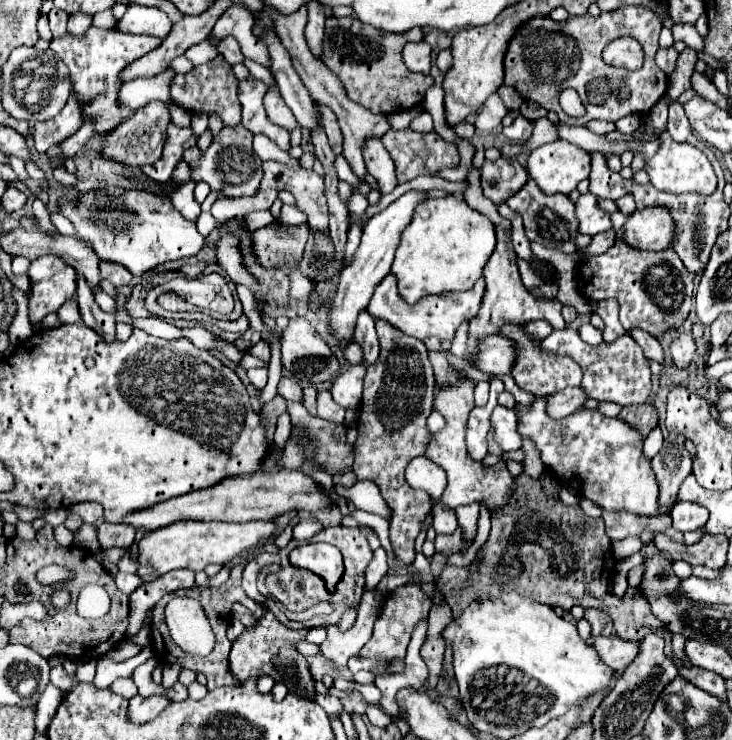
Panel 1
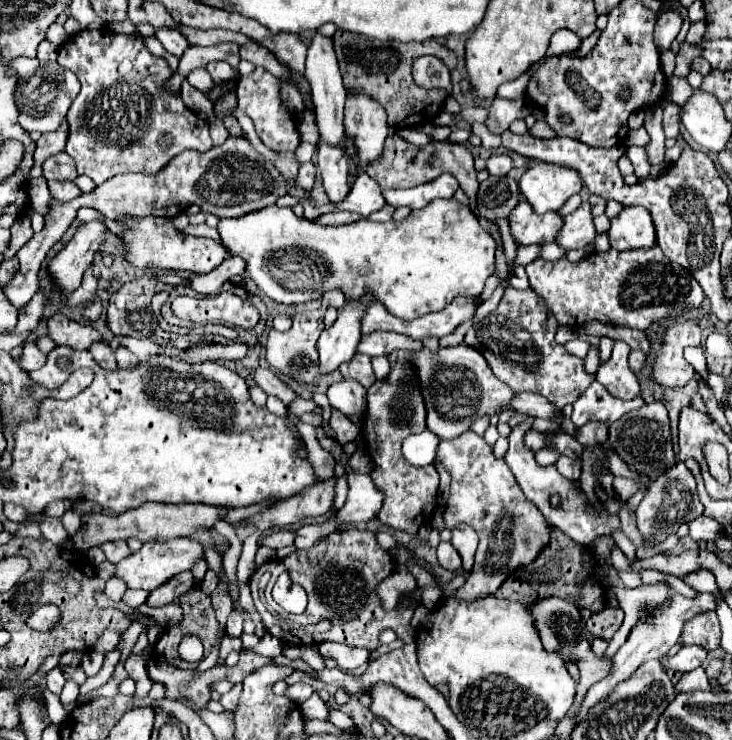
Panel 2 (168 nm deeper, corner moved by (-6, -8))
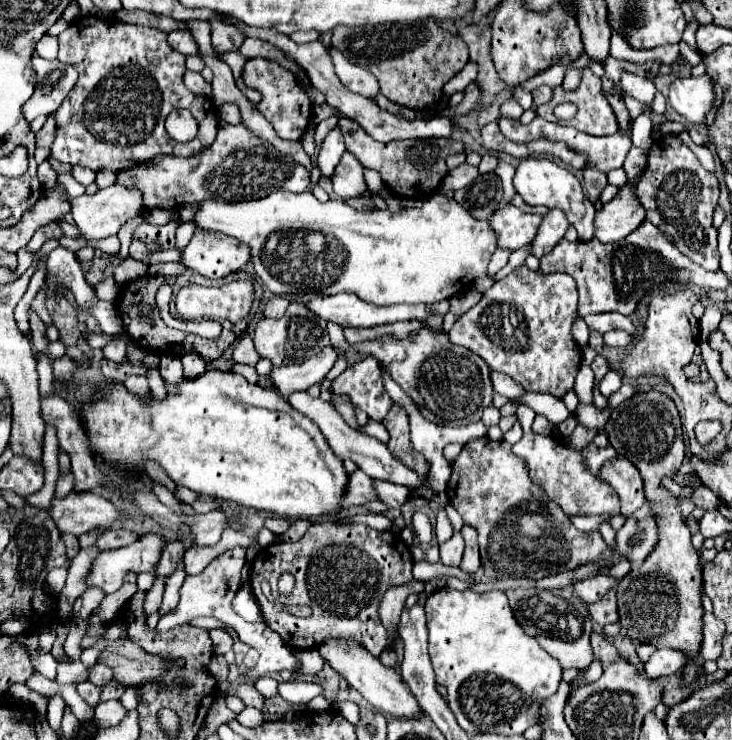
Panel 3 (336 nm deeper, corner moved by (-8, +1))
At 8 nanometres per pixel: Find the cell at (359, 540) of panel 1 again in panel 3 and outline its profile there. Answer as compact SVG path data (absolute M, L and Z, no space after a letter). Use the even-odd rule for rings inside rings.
M322 521L310 525L306 535L296 543L272 543L262 549L250 565L252 593L260 583L278 581L282 573L294 575L296 591L306 591L312 597L312 615L302 619L288 611L276 609L262 593L254 593L264 623L276 631L282 641L296 649L318 647L326 637L356 639L374 657L386 649L388 633L378 619L378 605L386 589L412 581L412 553L404 541L392 531L376 531L366 525L336 525ZM302 629L302 631L300 631Z

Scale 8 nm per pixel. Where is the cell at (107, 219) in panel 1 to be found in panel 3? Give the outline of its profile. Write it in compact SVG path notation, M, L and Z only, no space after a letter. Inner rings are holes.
M194 233L182 259L188 269L198 271L208 279L222 279L240 271L250 261L250 247L242 241L234 241L222 233Z

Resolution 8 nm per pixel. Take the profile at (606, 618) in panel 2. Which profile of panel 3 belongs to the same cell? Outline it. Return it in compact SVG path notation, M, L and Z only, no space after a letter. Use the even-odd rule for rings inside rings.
M610 589L600 601L590 603L588 605L588 613L590 617L602 627L608 623L616 623L618 621L618 605L616 605L616 591Z

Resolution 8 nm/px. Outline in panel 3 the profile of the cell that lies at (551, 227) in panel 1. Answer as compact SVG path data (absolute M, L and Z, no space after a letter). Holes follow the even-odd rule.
M514 205L500 207L490 219L490 227L496 233L496 245L508 251L516 251L528 245L528 241L532 241L532 237L536 235L538 225L540 215L522 213Z

